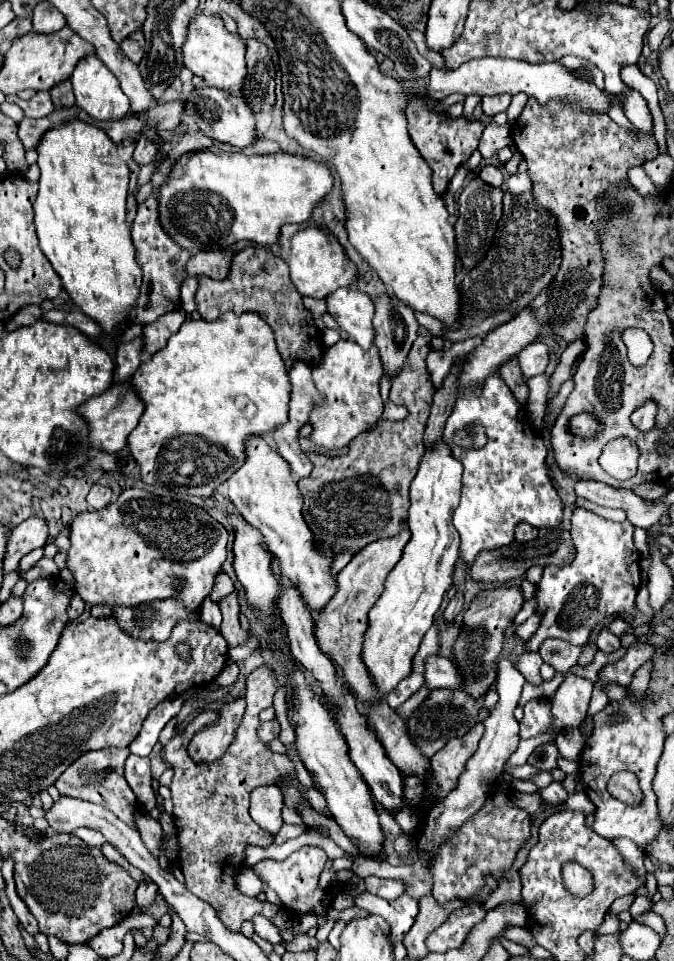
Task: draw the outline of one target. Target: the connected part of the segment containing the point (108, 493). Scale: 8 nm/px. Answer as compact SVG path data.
M98 483L92 485L92 489L90 489L88 497L86 497L86 501L88 501L88 505L92 509L106 507L110 503L110 499L112 499L112 489L110 487L104 487L104 485L98 485Z

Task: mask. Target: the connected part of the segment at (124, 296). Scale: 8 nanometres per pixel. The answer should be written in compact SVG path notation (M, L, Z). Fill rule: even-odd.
M72 121L68 125L62 125L60 129L54 129L54 131L48 131L40 145L36 147L38 149L38 167L42 171L40 175L40 191L38 191L38 197L36 197L36 203L34 203L34 223L36 223L36 235L38 235L38 241L40 241L40 249L42 253L48 257L48 261L52 263L54 271L60 275L60 281L62 281L62 287L66 289L66 293L70 295L70 299L76 303L76 307L80 307L82 313L86 313L88 317L96 319L96 323L106 331L106 335L110 335L114 329L118 327L124 327L128 325L128 309L132 309L132 305L136 303L136 297L140 293L140 283L142 283L142 269L136 261L136 249L134 249L134 243L132 243L132 235L130 235L130 227L126 225L126 195L128 195L128 167L126 163L120 159L118 155L118 149L116 145L108 139L108 135L94 127L94 125L84 125L82 121Z

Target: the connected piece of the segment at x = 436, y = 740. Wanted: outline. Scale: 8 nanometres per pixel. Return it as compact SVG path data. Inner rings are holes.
M434 689L430 691L430 697L424 699L424 703L406 719L406 727L410 733L412 743L422 751L426 759L430 759L434 753L438 753L450 737L462 737L478 717L480 705L466 693L450 691L450 689Z

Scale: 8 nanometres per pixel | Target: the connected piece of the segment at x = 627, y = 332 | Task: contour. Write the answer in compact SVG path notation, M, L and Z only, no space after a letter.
M628 327L622 333L622 341L630 351L630 361L634 365L644 365L652 353L652 341L648 337L648 333L644 329L636 329L636 327Z

